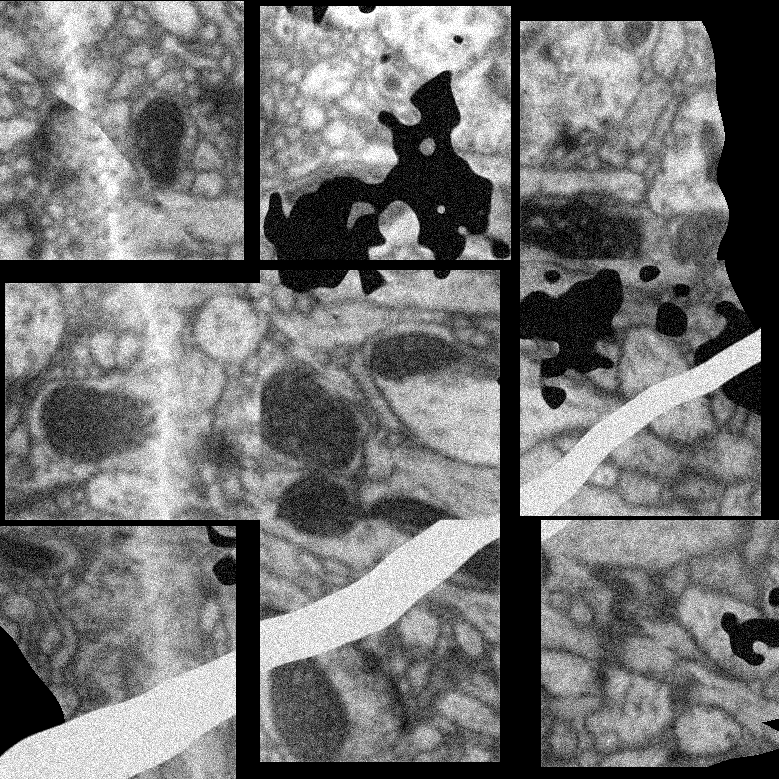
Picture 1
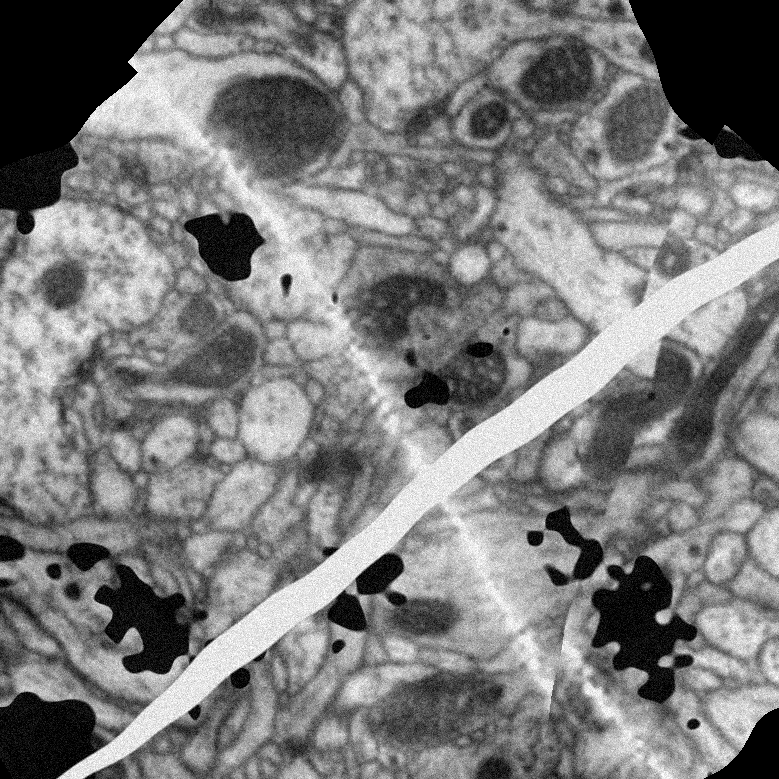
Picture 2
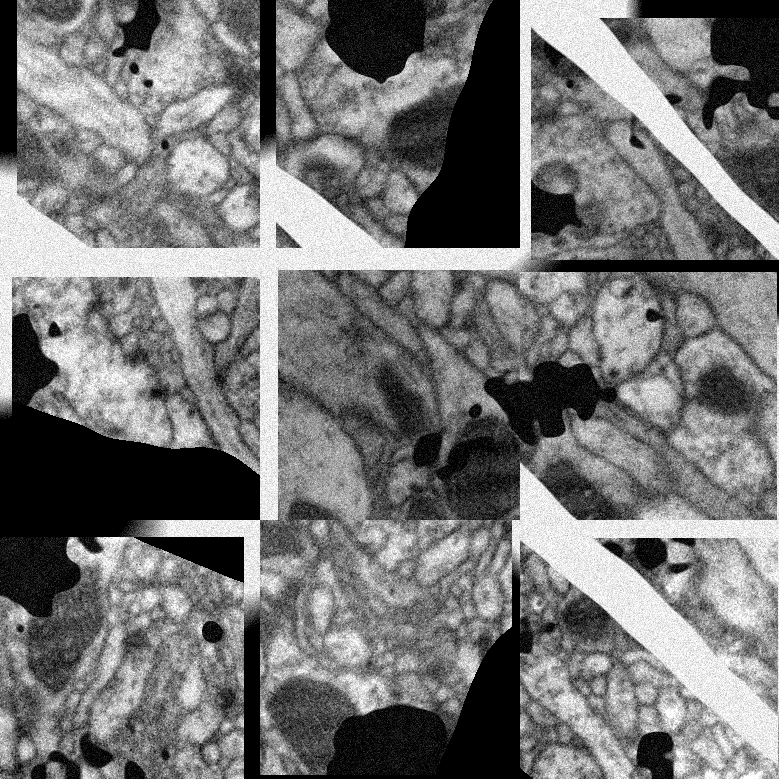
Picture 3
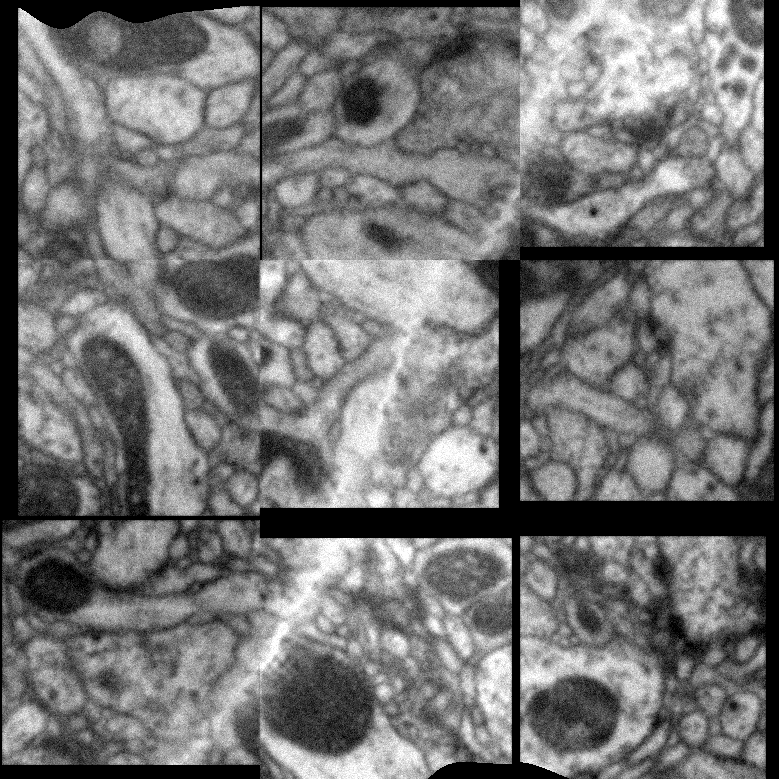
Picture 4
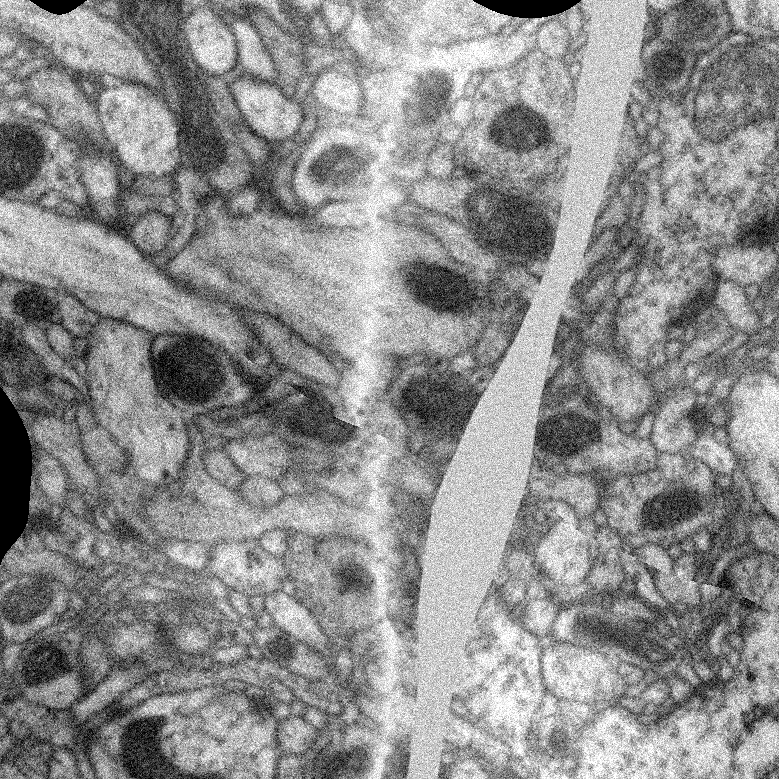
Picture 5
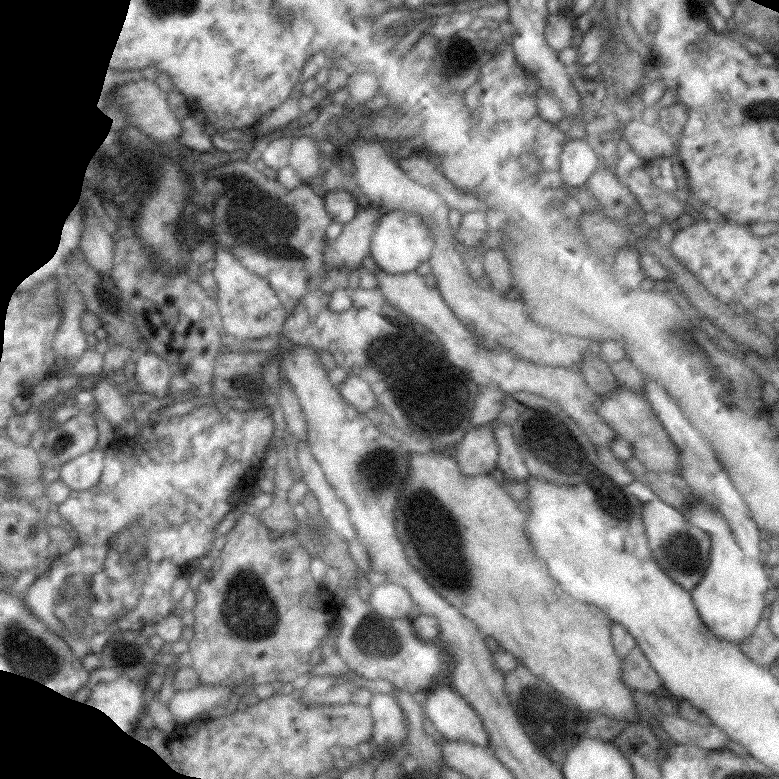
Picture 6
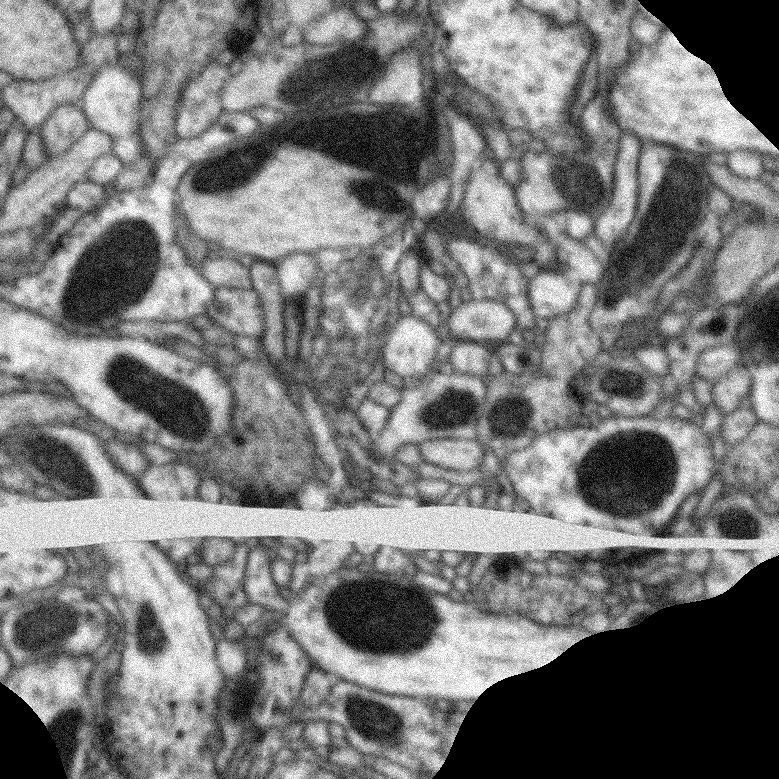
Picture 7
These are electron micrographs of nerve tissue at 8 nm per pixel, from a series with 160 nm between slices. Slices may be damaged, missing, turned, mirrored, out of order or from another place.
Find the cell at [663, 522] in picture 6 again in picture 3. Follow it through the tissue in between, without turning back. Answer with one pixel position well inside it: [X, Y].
[655, 396]

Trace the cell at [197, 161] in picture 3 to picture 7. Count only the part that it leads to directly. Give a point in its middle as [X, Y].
[411, 346]

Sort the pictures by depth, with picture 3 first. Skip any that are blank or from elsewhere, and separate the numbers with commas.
3, 1, 6, 5, 2, 4, 7

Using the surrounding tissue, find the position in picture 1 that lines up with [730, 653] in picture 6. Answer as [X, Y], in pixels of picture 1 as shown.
[697, 429]

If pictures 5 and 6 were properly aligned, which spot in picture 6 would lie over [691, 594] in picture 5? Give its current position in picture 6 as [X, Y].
[313, 154]

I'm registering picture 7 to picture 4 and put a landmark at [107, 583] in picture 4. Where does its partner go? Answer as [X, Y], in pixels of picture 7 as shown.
[163, 663]

